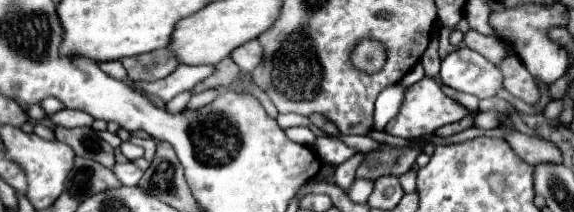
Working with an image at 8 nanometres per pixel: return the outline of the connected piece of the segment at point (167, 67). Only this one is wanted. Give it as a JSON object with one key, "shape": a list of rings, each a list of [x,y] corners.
{"shape":[[[170,48],[154,50],[154,52],[132,56],[132,58],[122,58],[120,62],[124,64],[128,78],[134,82],[152,82],[152,80],[166,78],[180,64],[180,60]]]}

